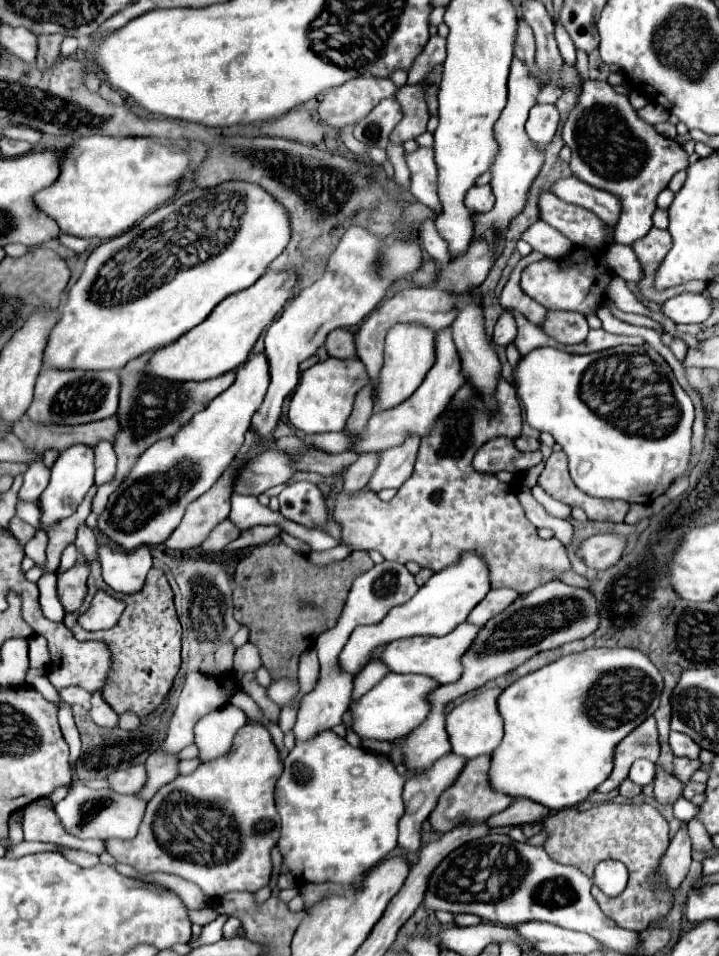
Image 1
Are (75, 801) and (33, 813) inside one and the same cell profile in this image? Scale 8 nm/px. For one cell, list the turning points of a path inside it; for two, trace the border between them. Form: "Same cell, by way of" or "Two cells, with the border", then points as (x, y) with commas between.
Two cells, with the border (53, 807), (57, 817), (60, 817), (66, 832), (73, 834), (73, 837), (103, 841)

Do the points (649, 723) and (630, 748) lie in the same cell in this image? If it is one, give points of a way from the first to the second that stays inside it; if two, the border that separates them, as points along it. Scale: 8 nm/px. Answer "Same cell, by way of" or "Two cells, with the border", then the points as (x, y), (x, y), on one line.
Same cell, by way of (636, 738)

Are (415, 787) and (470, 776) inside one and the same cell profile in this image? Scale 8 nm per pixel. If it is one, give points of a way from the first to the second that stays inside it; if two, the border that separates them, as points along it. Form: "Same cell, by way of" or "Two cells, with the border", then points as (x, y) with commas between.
Two cells, with the border (427, 821), (432, 810), (436, 807), (439, 797), (444, 793), (444, 790), (448, 789), (448, 786), (451, 786), (456, 781), (467, 761)

